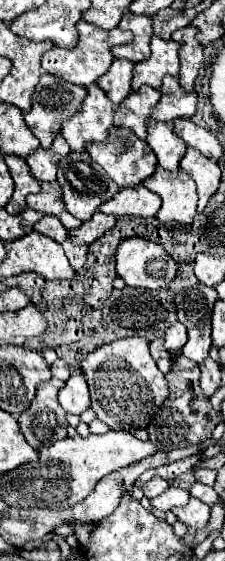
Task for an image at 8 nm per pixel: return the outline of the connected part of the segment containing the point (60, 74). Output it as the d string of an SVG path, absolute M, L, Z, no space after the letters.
M80 20L76 24L78 28L78 34L80 34L80 40L78 40L78 46L68 50L68 48L52 48L50 52L46 52L42 56L42 68L44 72L56 76L56 78L62 78L66 82L72 82L72 84L80 84L84 88L88 88L90 84L94 84L104 72L108 72L114 56L110 54L112 46L118 46L118 44L132 44L132 32L124 32L120 28L114 28L114 30L100 30L92 24L88 24L86 20Z

